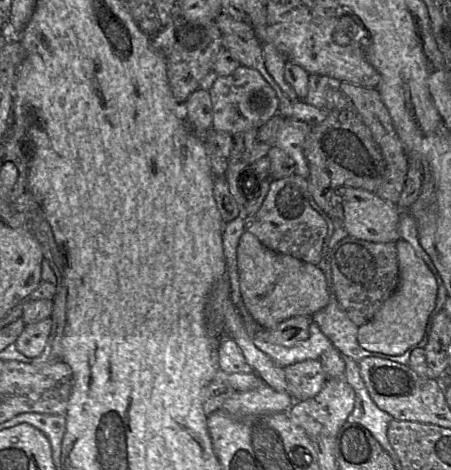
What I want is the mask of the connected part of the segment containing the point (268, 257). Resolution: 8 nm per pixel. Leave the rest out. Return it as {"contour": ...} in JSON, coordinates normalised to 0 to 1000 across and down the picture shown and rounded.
{"contour":[[[543,491],[525,526],[525,568],[534,634],[552,668],[581,700],[596,700],[654,672],[694,672],[729,640],[716,577],[696,562],[610,536]]]}

